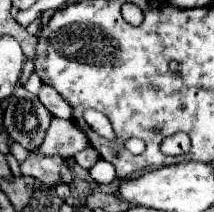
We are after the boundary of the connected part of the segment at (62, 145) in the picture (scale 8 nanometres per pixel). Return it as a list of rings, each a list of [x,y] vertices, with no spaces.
[[[56,118],[54,124],[46,132],[46,138],[40,146],[40,152],[44,152],[44,154],[56,152],[62,158],[66,158],[66,156],[78,154],[86,146],[88,146],[88,138],[72,120]]]

